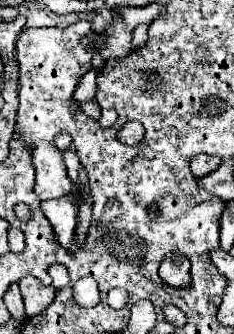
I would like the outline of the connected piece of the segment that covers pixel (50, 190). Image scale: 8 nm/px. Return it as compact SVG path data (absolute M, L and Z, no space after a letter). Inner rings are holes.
M37 142L35 144L33 166L37 170L35 192L41 200L83 192L83 188L67 176L61 150L57 150L53 142Z

